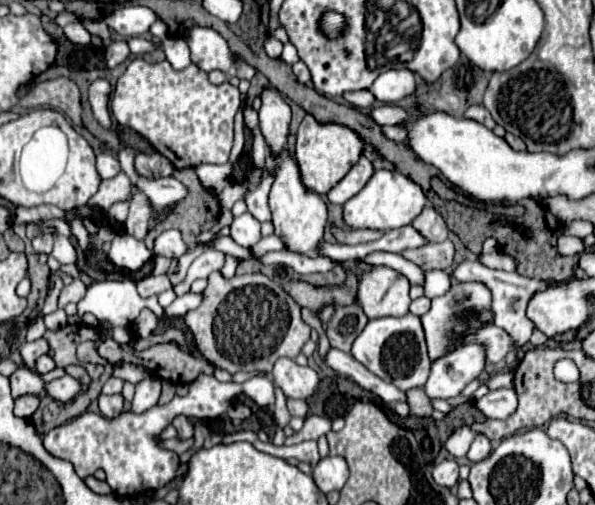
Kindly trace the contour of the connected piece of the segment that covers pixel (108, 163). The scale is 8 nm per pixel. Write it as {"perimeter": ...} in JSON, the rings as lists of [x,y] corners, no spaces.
{"perimeter":[[[100,152],[96,156],[96,170],[98,170],[100,178],[112,178],[112,176],[116,176],[120,172],[120,164],[118,164],[114,154]]]}

